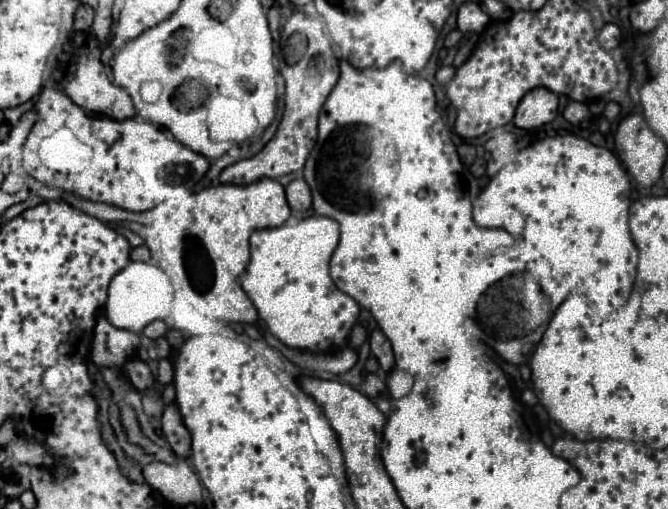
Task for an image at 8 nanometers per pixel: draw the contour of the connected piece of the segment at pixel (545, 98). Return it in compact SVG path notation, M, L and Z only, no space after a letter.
M538 87L526 93L524 99L520 101L514 115L514 125L520 129L536 129L540 125L554 121L556 111L558 111L558 95L554 95L544 87Z

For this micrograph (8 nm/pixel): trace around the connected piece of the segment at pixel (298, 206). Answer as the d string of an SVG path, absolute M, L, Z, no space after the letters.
M294 179L286 187L286 199L292 211L308 211L312 207L312 197L310 197L310 187L306 185L304 179Z

